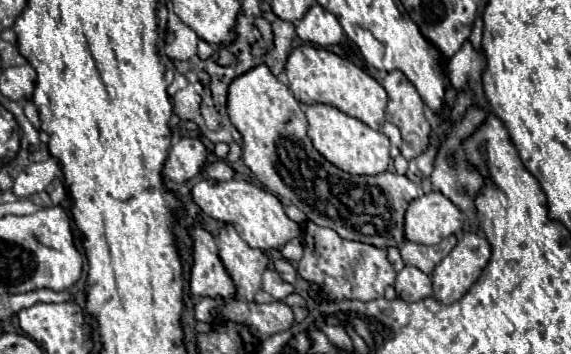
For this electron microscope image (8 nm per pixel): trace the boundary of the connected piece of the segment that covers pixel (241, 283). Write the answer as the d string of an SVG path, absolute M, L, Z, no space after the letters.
M231 224L221 228L217 246L219 256L237 286L237 296L253 300L255 292L261 290L261 274L269 266L269 258L261 250L243 242Z

